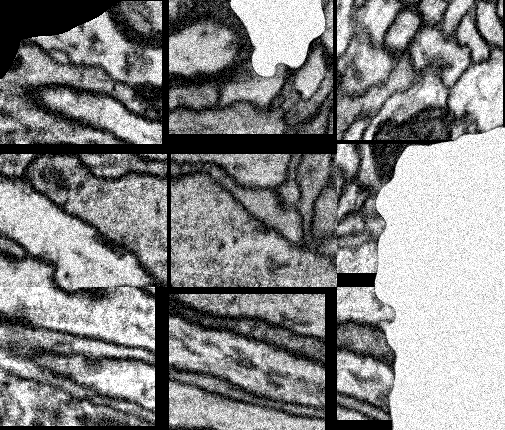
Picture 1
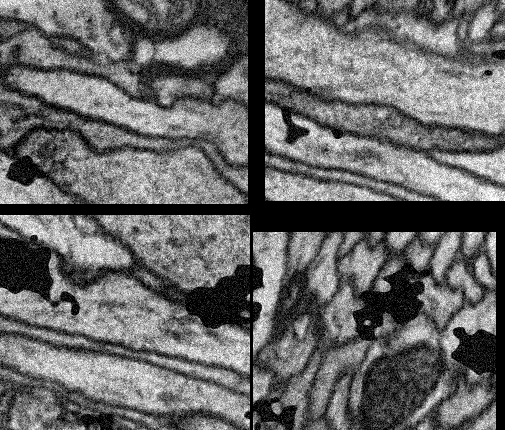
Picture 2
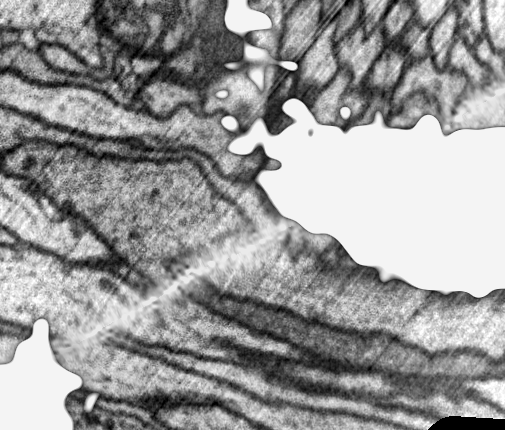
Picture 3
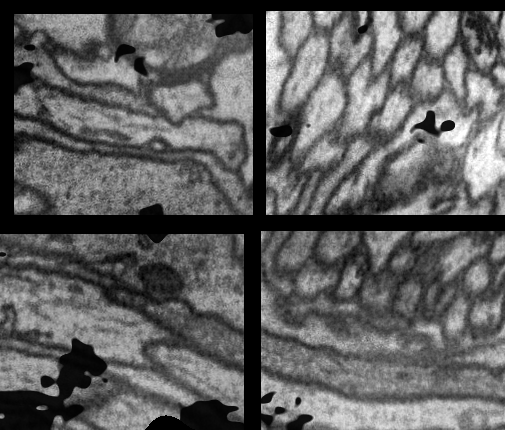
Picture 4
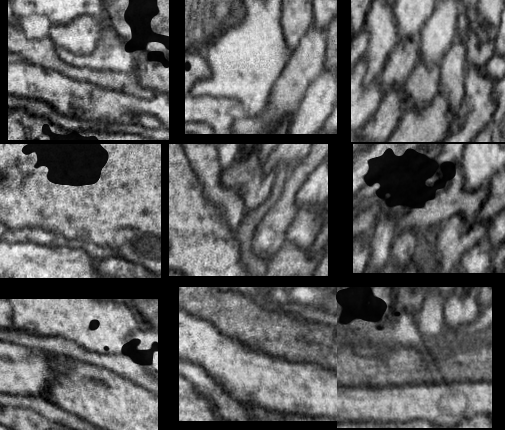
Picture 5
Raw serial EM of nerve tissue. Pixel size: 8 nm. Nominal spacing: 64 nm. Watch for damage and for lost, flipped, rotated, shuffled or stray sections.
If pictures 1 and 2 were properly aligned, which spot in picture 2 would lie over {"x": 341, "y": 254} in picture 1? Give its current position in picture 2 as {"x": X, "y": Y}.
{"x": 361, "y": 38}

